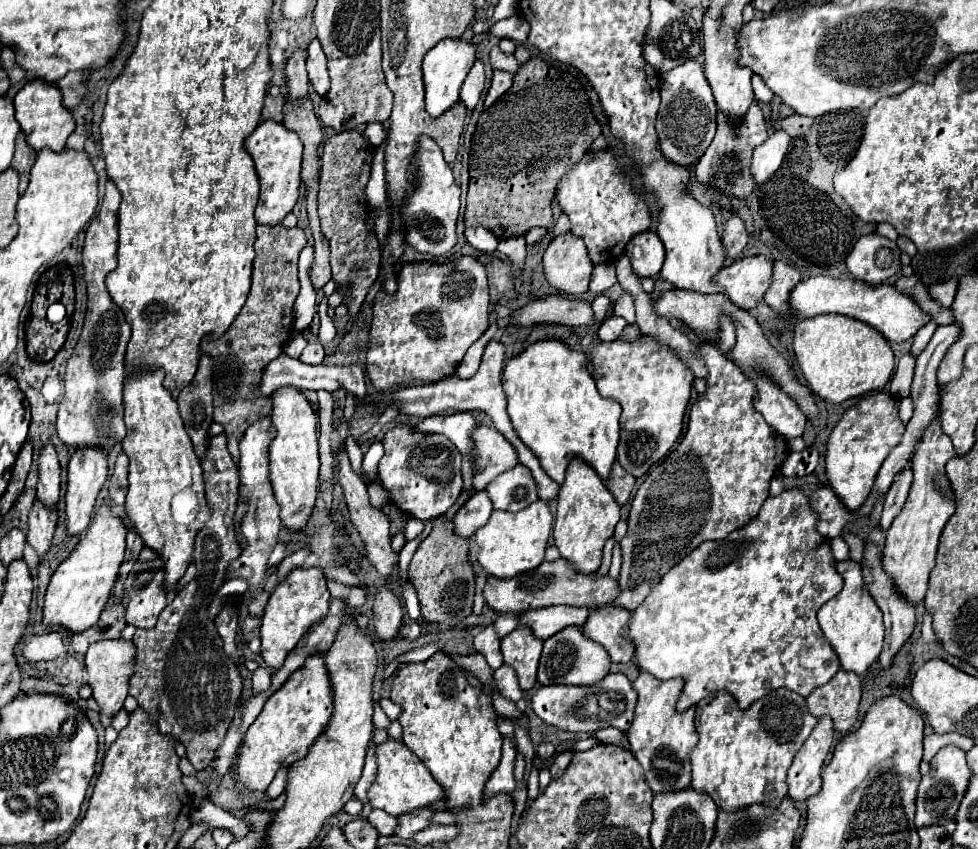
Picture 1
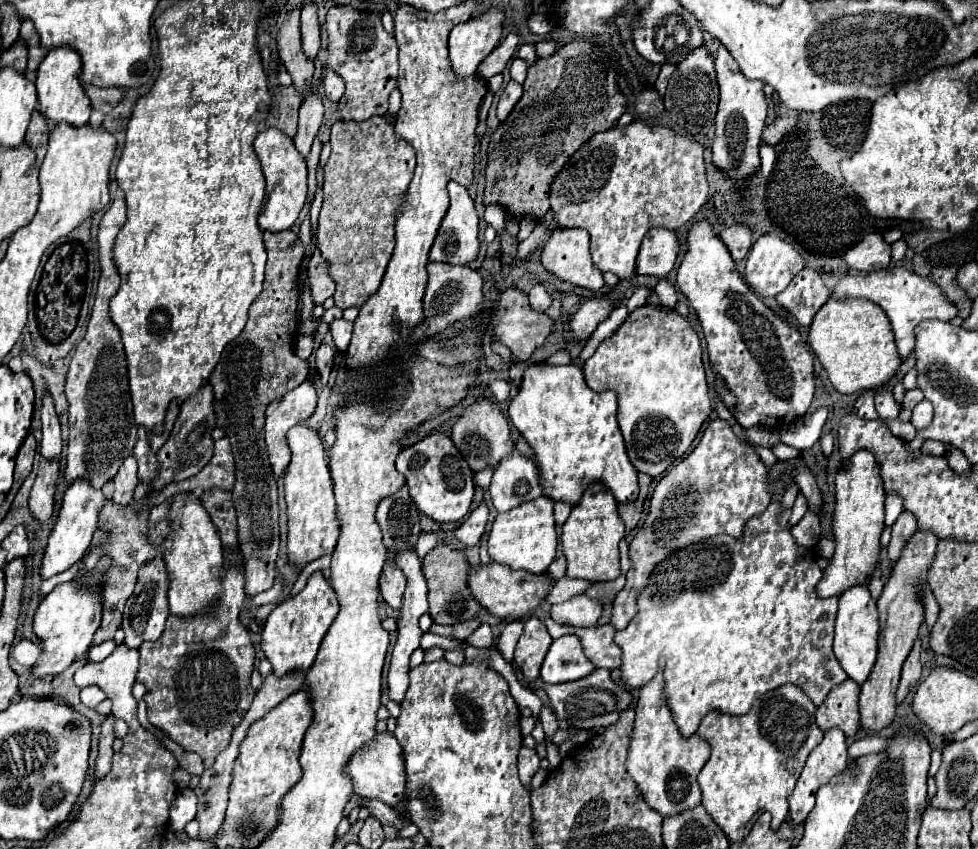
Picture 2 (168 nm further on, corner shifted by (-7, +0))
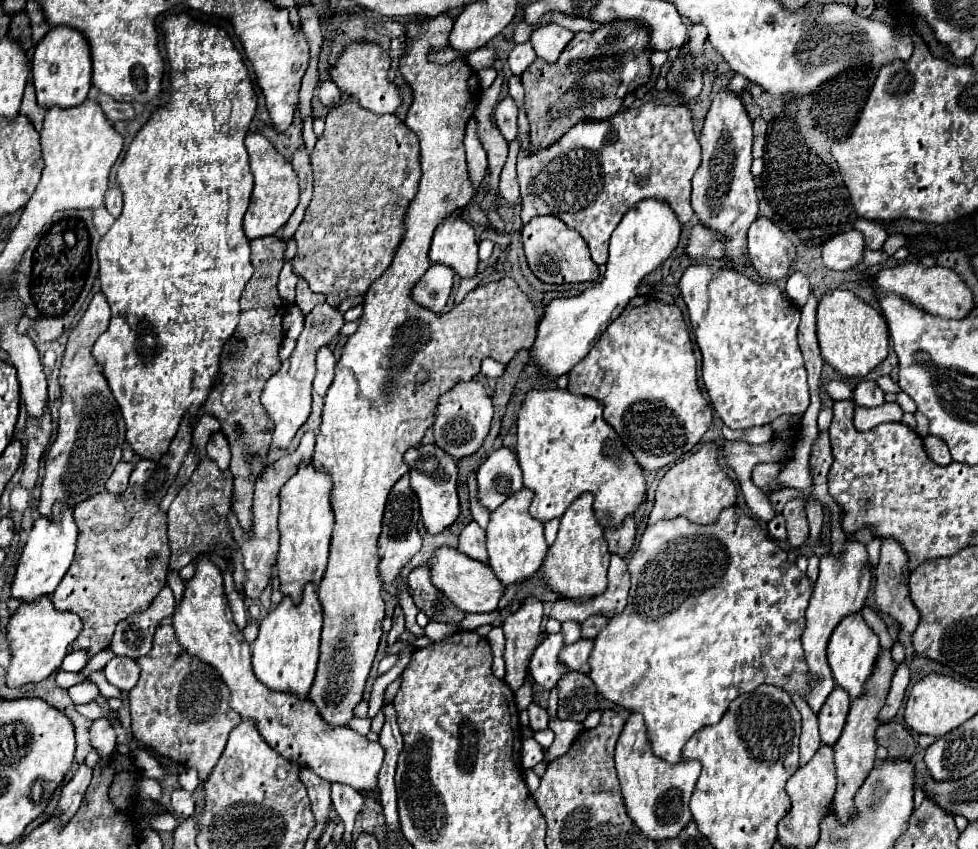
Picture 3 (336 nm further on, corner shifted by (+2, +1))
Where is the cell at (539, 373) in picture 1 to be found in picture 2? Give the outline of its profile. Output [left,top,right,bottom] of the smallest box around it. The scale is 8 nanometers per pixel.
[508,362,638,504]

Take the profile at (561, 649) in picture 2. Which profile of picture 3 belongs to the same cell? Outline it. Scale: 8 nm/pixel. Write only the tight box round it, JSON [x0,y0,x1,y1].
[529,633,565,689]

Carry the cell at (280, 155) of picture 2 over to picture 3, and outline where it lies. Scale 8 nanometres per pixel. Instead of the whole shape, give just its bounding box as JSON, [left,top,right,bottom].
[243,133,299,239]

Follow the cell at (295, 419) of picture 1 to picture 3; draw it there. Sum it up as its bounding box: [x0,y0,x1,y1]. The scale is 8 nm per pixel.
[277,463,333,605]

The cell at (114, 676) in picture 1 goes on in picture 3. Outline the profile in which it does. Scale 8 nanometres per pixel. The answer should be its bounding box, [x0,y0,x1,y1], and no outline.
[55,765,91,825]

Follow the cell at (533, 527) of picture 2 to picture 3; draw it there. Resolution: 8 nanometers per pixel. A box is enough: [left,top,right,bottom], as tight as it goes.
[487,487,547,585]

